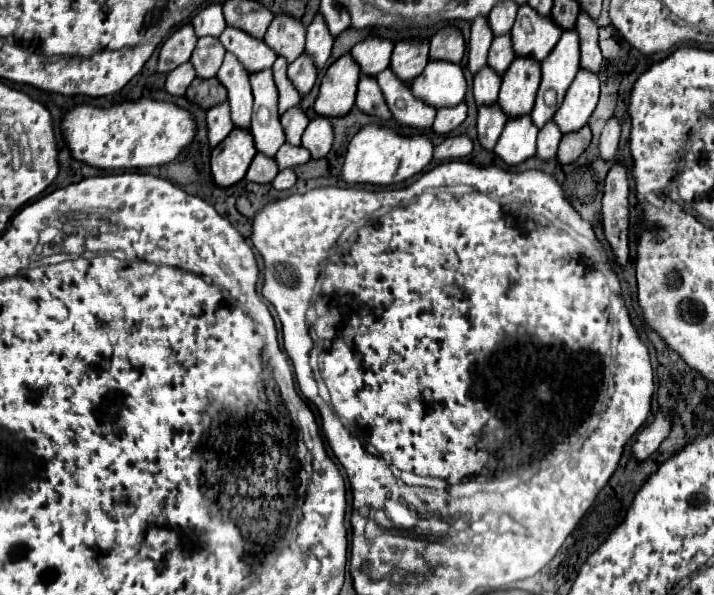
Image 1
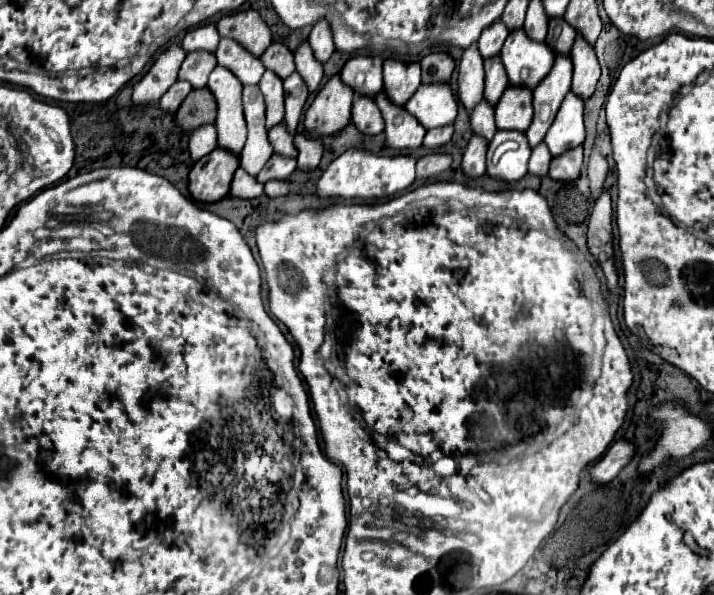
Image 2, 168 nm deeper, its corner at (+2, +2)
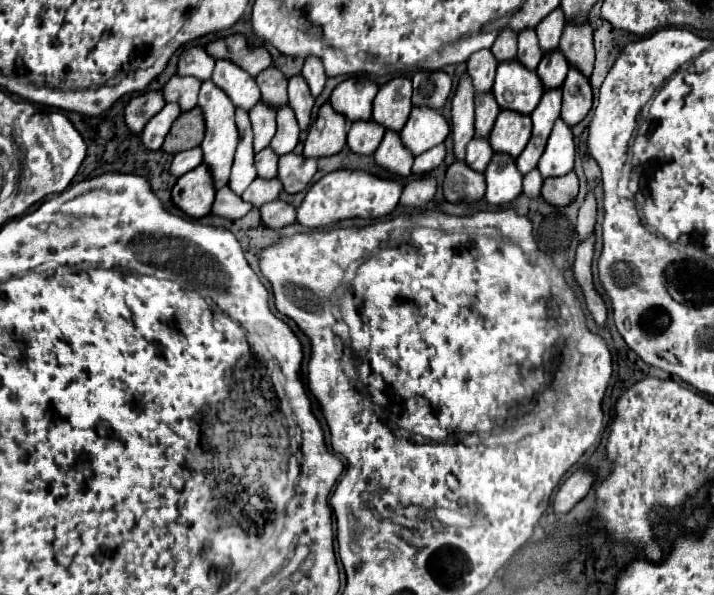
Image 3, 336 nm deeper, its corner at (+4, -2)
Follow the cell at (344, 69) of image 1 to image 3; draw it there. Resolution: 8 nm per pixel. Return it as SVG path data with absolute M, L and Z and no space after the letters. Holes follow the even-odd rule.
M325 102L321 106L319 116L325 120L325 124L321 130L317 130L317 128L309 130L307 140L305 140L305 148L303 148L305 158L333 156L345 148L347 120L341 114L335 114L335 110L331 110L329 102Z

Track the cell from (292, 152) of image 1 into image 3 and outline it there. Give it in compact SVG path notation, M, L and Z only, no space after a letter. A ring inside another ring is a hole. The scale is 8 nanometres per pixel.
M255 178L251 182L251 186L243 192L243 200L249 202L253 208L261 208L265 202L271 202L279 196L279 192L283 190L283 186L279 186L279 180L273 178L271 182L259 182L259 178Z

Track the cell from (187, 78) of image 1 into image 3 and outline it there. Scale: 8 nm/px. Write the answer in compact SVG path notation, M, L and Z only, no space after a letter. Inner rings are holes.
M165 106L157 116L153 116L141 136L141 142L145 146L145 150L159 150L163 146L163 140L171 128L171 124L177 120L177 116L181 114L179 106Z

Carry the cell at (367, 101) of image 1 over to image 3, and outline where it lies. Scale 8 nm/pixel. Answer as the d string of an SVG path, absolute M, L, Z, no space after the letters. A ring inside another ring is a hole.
M353 122L347 132L347 148L361 156L371 156L383 140L383 130L375 122Z

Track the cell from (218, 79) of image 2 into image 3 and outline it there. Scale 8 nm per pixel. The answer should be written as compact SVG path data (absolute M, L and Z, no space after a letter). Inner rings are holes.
M211 80L203 82L197 106L201 108L203 118L205 118L205 138L201 142L203 164L211 172L215 190L219 190L227 184L227 174L231 172L231 158L235 154L235 142L239 142L239 134L235 130L235 108L231 106L231 100L227 98L227 94L223 94Z

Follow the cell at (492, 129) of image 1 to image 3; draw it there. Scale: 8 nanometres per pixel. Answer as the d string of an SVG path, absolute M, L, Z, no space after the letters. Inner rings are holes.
M455 162L447 168L443 180L443 196L451 204L475 204L485 196L485 178L475 174L475 170L469 170L465 162Z

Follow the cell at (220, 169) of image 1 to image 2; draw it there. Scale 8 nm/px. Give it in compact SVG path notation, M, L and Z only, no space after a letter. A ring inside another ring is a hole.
M215 148L211 154L195 162L189 178L189 190L199 202L217 202L229 194L231 180L239 168L239 156L225 148Z

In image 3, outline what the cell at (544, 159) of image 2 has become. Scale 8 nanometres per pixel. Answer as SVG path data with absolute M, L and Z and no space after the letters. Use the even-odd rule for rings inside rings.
M531 170L531 174L527 174L523 178L523 194L527 198L539 198L541 196L541 184L543 184L543 178L541 178L539 170Z

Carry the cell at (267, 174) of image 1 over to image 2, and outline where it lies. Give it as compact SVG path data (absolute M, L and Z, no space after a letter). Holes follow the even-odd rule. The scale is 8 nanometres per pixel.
M243 168L235 172L231 182L231 194L237 194L237 198L253 198L259 196L261 192L263 192L263 184L255 176L251 176Z

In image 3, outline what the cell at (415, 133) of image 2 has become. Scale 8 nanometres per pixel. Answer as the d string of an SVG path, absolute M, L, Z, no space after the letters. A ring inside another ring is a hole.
M391 130L385 132L385 138L377 152L373 154L377 166L385 168L391 174L397 174L401 178L407 178L411 174L411 162L413 158L407 156L407 150L403 150L399 142L399 134L391 134Z

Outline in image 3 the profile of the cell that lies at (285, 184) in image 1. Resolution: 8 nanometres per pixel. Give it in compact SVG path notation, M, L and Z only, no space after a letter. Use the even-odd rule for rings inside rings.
M283 200L267 202L267 206L261 208L261 220L271 230L289 226L295 222L295 208Z

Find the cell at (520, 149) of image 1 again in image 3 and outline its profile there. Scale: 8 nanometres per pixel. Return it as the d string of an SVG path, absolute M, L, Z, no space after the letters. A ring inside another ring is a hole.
M495 154L485 172L487 182L485 200L491 206L503 206L513 202L521 194L521 180L523 176L519 174L513 158L507 158L505 154Z

